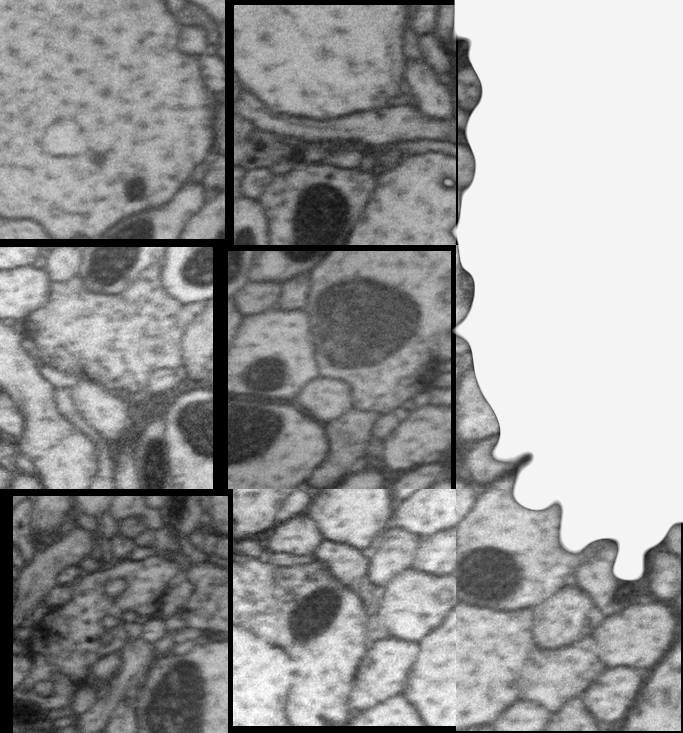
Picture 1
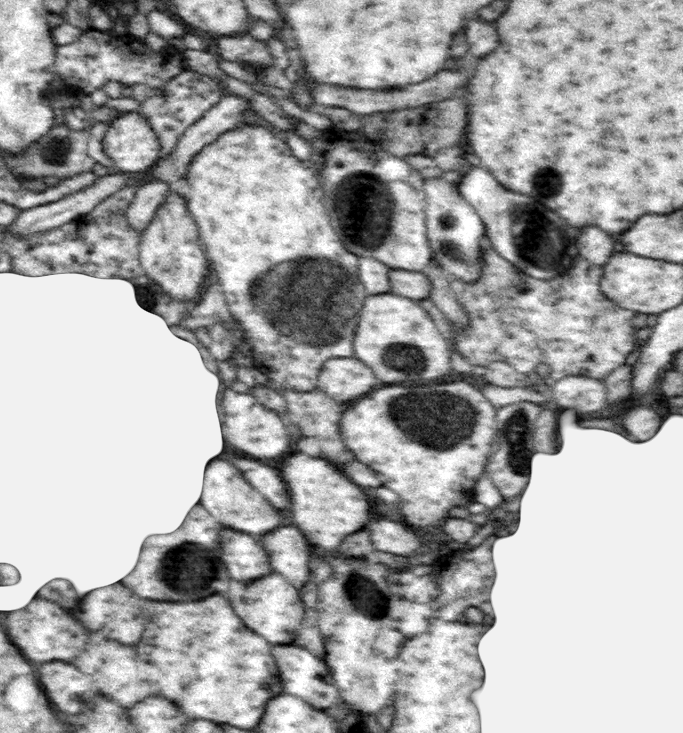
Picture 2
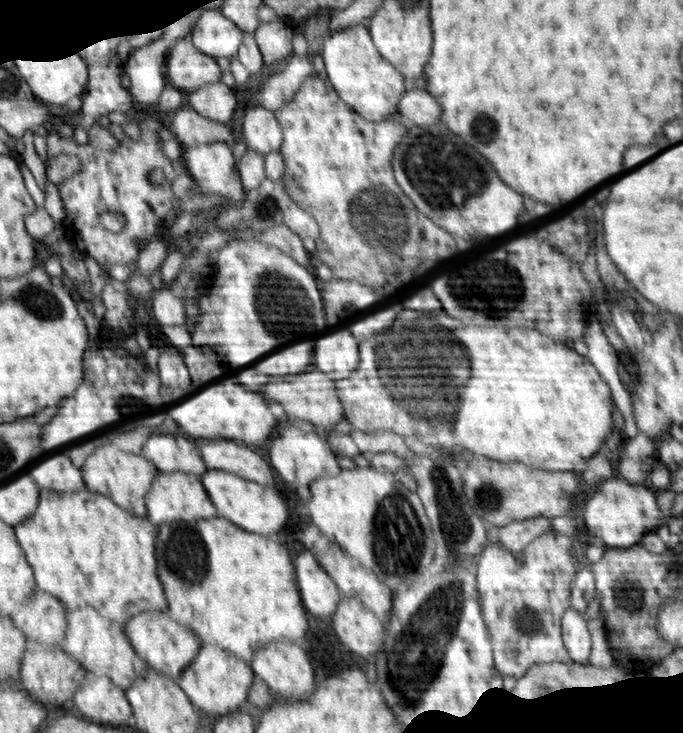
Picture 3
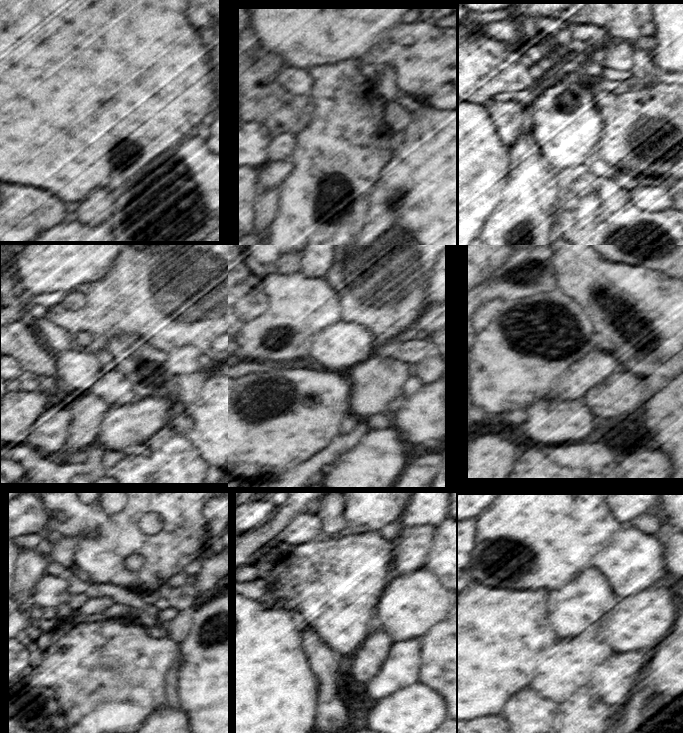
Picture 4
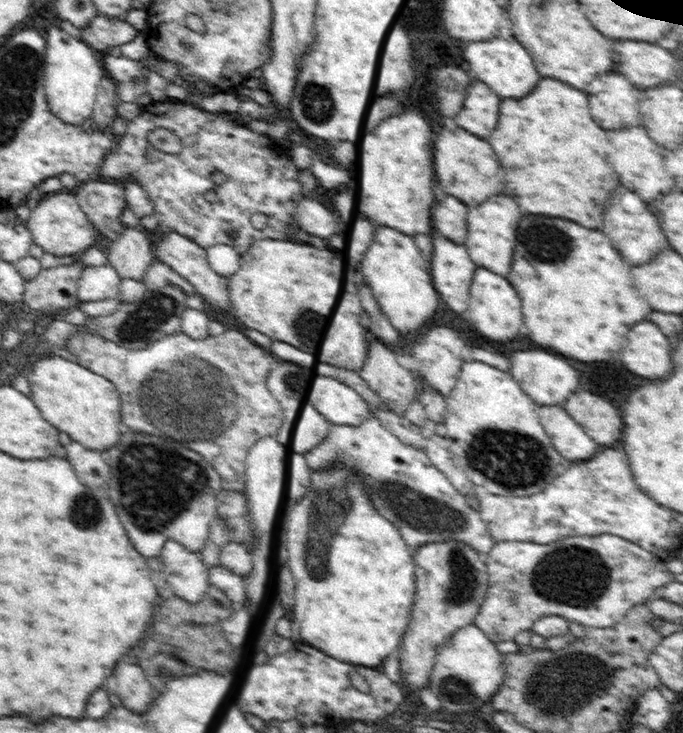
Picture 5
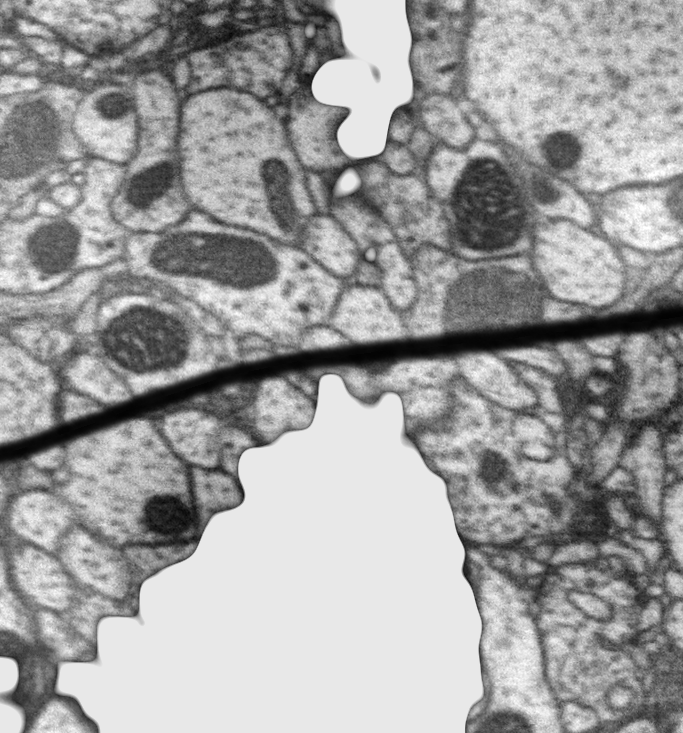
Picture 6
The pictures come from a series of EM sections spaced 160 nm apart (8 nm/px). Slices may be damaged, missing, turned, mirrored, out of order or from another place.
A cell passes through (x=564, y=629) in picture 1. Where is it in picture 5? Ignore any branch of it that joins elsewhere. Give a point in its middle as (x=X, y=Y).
(x=634, y=232)

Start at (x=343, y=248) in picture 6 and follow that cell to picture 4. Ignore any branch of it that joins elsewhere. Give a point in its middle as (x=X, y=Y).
(x=318, y=255)

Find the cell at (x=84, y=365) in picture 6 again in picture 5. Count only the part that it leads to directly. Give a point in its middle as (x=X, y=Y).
(x=571, y=441)

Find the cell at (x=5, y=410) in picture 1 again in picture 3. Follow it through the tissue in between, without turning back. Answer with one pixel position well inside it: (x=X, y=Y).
(x=215, y=101)

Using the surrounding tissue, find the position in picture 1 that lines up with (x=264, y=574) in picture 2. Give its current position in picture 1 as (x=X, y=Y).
(x=422, y=566)

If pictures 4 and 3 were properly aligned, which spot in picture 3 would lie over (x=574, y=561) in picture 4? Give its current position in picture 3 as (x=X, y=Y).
(x=210, y=628)

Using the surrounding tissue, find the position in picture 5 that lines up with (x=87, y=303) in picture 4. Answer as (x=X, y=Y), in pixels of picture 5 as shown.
(x=92, y=344)

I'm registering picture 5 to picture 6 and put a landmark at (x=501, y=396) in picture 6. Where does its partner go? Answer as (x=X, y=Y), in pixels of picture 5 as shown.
(x=211, y=267)

